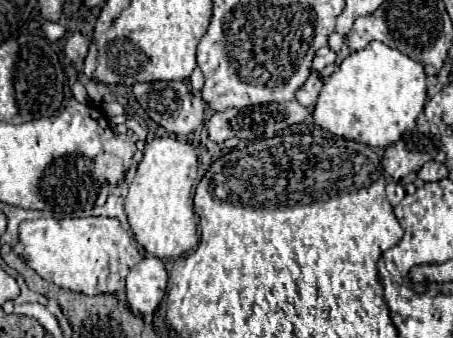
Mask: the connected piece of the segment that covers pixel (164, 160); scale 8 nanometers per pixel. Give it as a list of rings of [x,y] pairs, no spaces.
[[[166,137],[154,139],[150,145],[146,145],[136,177],[130,183],[124,199],[124,209],[138,245],[142,245],[148,255],[160,259],[178,258],[182,253],[198,247],[196,219],[192,209],[192,185],[196,171],[196,153],[190,143]]]

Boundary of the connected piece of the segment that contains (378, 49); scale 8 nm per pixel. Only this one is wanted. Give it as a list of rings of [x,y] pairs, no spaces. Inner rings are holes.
[[[380,41],[368,43],[362,51],[352,51],[342,65],[324,81],[312,119],[334,137],[354,139],[370,147],[388,147],[404,131],[416,125],[426,103],[424,67],[406,53]]]

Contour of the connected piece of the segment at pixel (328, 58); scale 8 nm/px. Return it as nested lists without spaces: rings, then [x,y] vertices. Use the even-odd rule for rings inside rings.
[[[322,47],[316,51],[316,57],[312,61],[312,69],[322,71],[328,63],[334,63],[334,59],[336,59],[336,53],[330,47]]]

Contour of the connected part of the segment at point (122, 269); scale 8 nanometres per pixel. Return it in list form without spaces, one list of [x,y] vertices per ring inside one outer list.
[[[112,217],[22,221],[18,235],[24,245],[22,257],[30,269],[58,287],[84,295],[122,291],[126,275],[142,261],[130,233]]]

